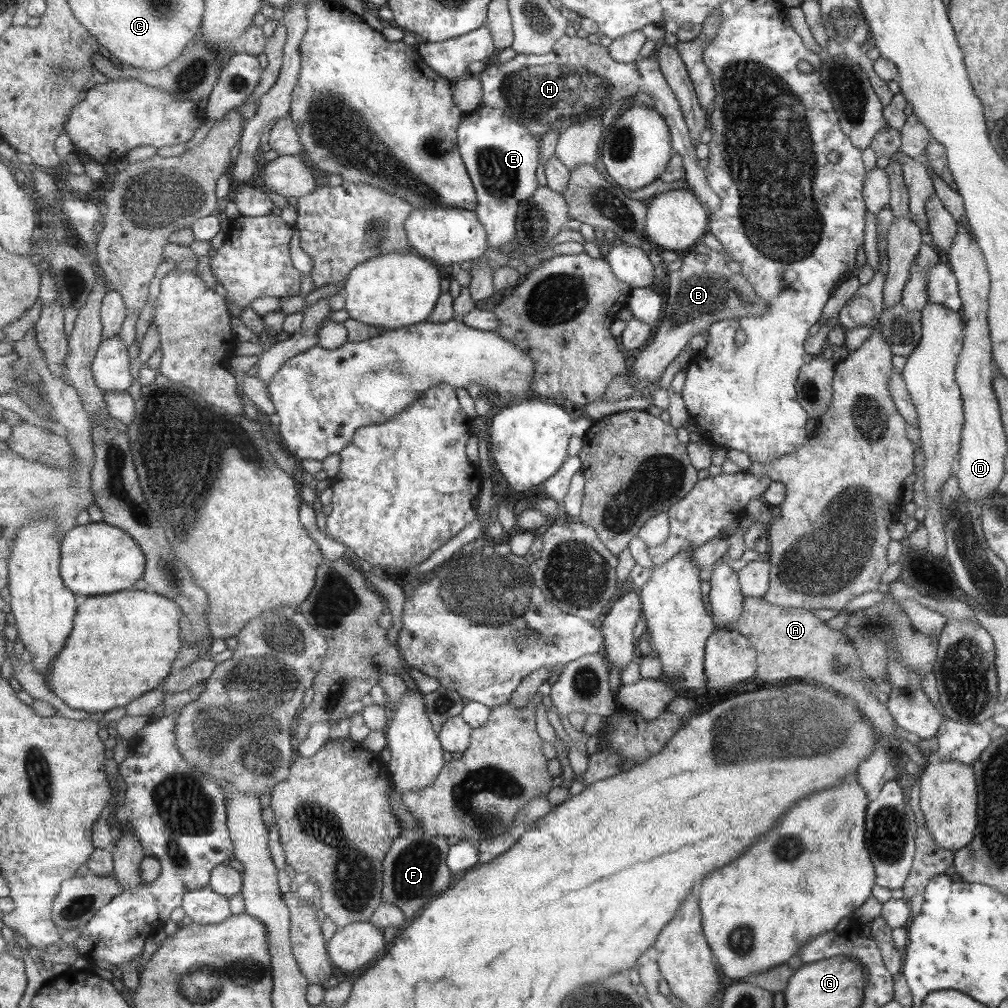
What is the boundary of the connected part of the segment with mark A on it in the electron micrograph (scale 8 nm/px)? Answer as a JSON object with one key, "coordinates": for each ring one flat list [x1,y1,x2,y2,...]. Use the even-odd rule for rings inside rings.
{"coordinates":[[744,598,744,612,729,630,744,636,756,650,757,668,754,678,765,682,801,678,803,682,824,684,833,691,849,697,865,716,872,720,873,727,882,735,895,736,896,727,888,708,865,687,862,681,862,660,842,629,832,629,811,609,790,608,772,605,763,598]]}

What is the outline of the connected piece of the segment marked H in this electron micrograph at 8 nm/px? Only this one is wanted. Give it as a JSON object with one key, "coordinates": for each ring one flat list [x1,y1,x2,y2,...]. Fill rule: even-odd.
{"coordinates":[[566,35,563,36,561,41,557,42,551,52,544,55,518,54,509,62,487,66,479,74,479,78,484,86,485,104,491,108,506,111,509,116,512,116,519,124,525,125,539,138,544,137,548,132,563,134,572,126,583,124,591,118,601,116,611,104,615,104,619,100,625,100,625,98,633,96,635,92,647,94,654,100,653,106,658,108,665,124,668,125,669,136,671,137,671,154,679,154,682,158,683,176,684,182,686,182,684,187,693,192,698,200,705,204,710,215,719,210,720,198,707,184,706,172,698,165,698,159,695,157,695,147,692,145,679,103,661,74,658,53,654,57,639,58,635,62,623,64,609,56,607,47,600,44,591,44,589,40,579,38,579,36]]}

